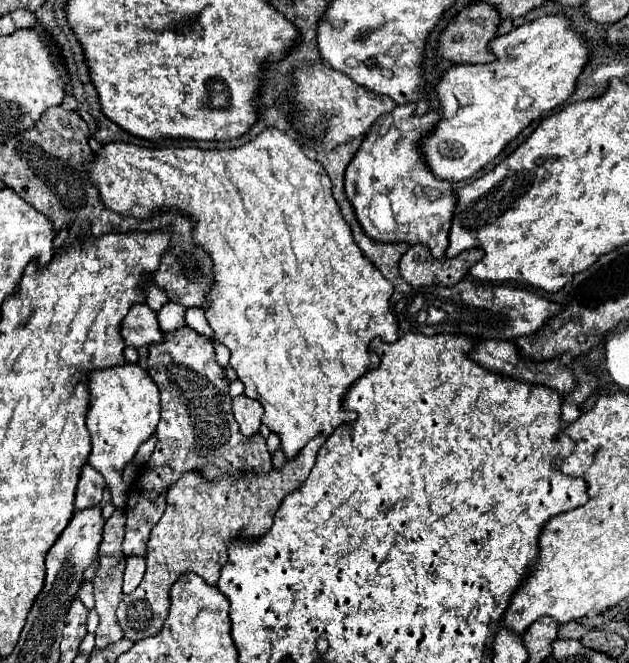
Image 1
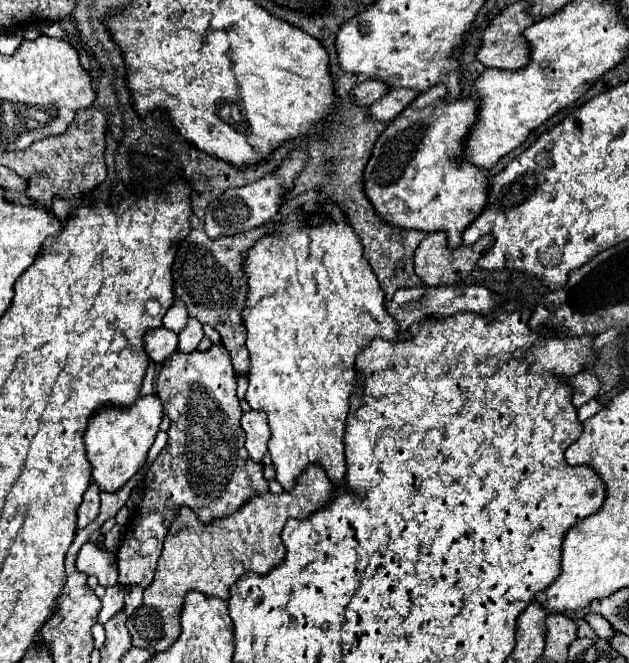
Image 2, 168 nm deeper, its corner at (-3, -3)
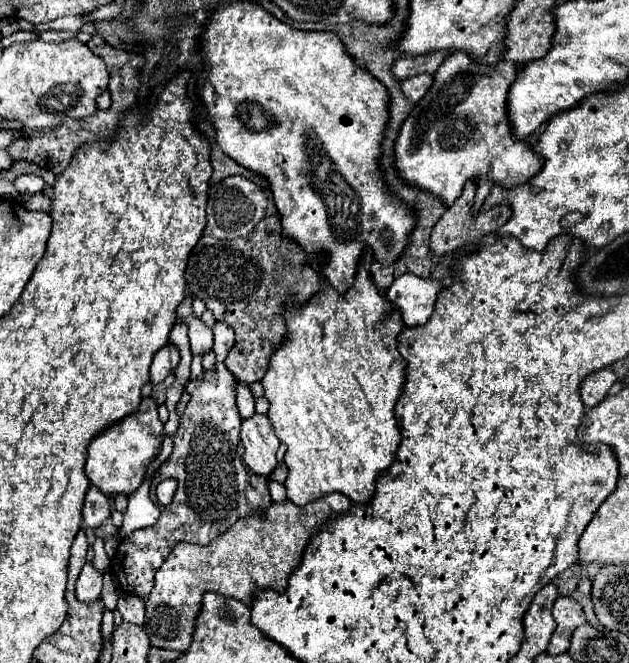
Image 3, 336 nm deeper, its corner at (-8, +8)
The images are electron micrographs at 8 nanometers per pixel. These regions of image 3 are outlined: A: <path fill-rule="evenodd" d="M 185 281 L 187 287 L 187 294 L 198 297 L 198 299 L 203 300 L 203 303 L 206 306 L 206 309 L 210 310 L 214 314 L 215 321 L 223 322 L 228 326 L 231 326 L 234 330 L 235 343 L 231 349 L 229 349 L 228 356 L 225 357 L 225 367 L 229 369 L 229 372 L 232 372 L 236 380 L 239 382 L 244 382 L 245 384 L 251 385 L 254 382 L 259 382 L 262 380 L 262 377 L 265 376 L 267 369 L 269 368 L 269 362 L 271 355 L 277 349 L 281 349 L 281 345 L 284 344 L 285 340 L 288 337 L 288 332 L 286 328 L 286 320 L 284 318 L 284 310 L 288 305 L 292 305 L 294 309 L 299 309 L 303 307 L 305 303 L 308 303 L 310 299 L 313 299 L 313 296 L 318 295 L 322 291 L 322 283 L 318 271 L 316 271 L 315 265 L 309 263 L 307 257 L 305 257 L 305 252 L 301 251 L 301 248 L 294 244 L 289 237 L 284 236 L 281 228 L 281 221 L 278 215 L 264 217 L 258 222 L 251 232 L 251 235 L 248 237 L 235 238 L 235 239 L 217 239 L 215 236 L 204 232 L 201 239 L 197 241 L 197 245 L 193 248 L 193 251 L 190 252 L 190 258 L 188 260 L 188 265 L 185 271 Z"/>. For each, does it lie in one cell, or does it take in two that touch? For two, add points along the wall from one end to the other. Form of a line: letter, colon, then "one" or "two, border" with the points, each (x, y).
A: one

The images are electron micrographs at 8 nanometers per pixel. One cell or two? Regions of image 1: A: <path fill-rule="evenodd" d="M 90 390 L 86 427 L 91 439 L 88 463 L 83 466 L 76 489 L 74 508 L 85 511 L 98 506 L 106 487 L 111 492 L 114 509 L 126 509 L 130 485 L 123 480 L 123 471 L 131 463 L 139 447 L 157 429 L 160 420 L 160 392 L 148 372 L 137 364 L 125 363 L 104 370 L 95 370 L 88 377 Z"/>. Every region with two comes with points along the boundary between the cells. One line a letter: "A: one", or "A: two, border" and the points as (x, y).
A: two, border (88, 462), (103, 478), (106, 486)

